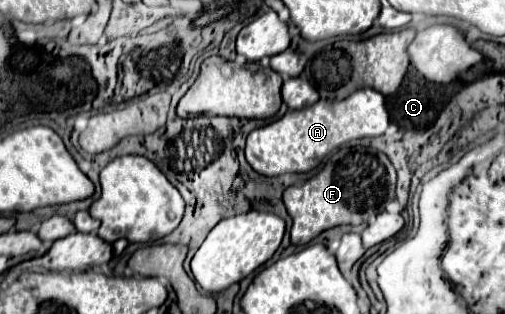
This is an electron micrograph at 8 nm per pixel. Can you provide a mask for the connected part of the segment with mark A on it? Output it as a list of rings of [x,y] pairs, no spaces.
[[[361,88],[339,102],[319,100],[305,110],[291,110],[281,120],[253,130],[247,136],[245,158],[251,168],[263,176],[279,176],[285,172],[309,172],[341,144],[367,136],[381,136],[389,126],[385,98],[373,88]]]

